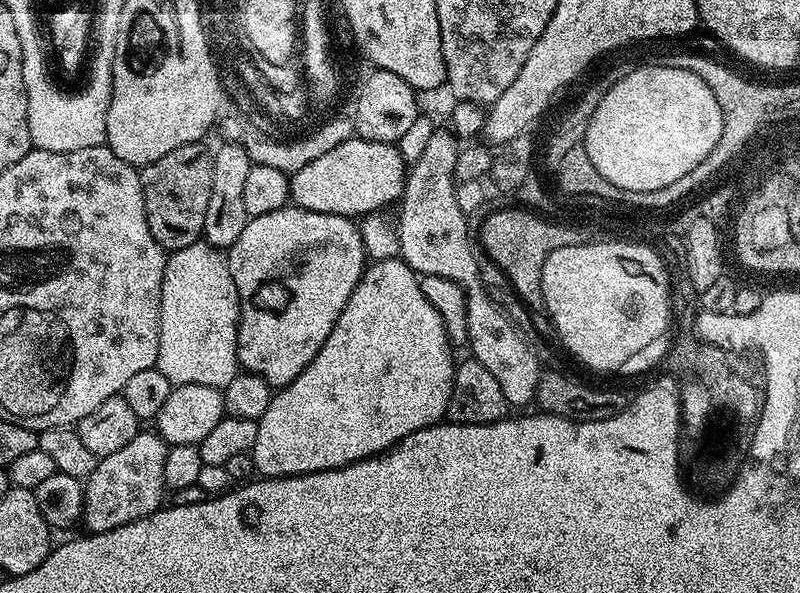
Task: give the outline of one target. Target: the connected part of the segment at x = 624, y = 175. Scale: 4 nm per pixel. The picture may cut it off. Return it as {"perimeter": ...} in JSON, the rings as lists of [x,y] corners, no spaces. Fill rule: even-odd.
{"perimeter":[[[660,62],[660,64],[644,64],[641,68],[628,70],[625,77],[609,90],[606,96],[602,98],[602,102],[598,103],[594,114],[590,118],[582,145],[586,154],[589,155],[590,162],[594,164],[595,169],[607,181],[612,182],[614,186],[630,191],[658,191],[666,186],[670,186],[670,182],[678,182],[678,178],[690,174],[690,170],[694,170],[694,166],[702,163],[712,153],[714,146],[718,146],[718,142],[723,138],[723,132],[723,110],[720,108],[718,98],[710,90],[710,86],[706,86],[706,82],[702,82],[702,78],[698,78],[698,74],[690,74],[690,70],[671,68],[668,63]]]}

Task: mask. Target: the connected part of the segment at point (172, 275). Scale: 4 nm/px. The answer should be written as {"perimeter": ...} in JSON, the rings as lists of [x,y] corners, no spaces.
{"perimeter":[[[197,242],[165,259],[155,367],[173,386],[197,384],[224,389],[241,371],[236,353],[239,321],[238,290],[221,249]]]}

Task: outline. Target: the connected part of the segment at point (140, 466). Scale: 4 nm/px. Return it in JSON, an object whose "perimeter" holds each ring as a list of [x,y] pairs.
{"perimeter":[[[141,430],[135,438],[126,442],[122,450],[114,450],[114,454],[101,456],[96,461],[94,474],[90,474],[84,489],[84,514],[83,523],[88,523],[89,533],[118,530],[118,526],[126,526],[154,514],[165,503],[166,489],[164,487],[164,471],[166,470],[166,454],[169,445],[164,443],[161,436],[155,431]]]}

